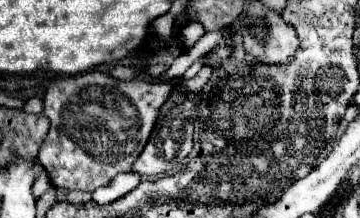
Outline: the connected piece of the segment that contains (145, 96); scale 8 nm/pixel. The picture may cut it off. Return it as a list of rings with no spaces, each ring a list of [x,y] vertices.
[[[98,71],[52,79],[44,95],[44,115],[50,119],[50,131],[38,153],[38,163],[46,169],[52,185],[68,191],[96,191],[120,171],[130,171],[146,147],[158,111],[170,93],[170,83],[118,81]]]

